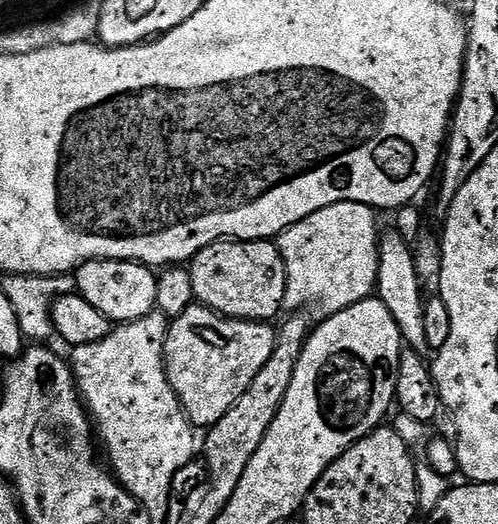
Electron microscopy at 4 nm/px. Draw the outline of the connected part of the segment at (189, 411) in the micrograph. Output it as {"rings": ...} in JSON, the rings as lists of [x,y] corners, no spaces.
{"rings":[[[200,303],[172,318],[168,326],[169,333],[165,336],[167,379],[194,427],[212,427],[219,423],[219,419],[239,403],[277,346],[278,330],[272,329],[272,324],[222,317]]]}

